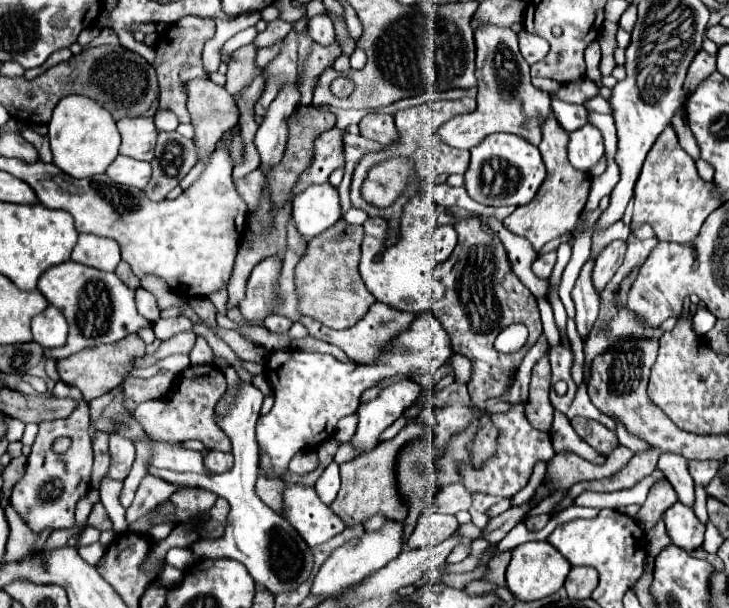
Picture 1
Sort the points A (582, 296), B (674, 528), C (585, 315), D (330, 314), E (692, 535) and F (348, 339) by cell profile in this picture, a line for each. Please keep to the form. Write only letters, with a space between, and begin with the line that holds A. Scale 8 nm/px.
A C
B E
D
F

